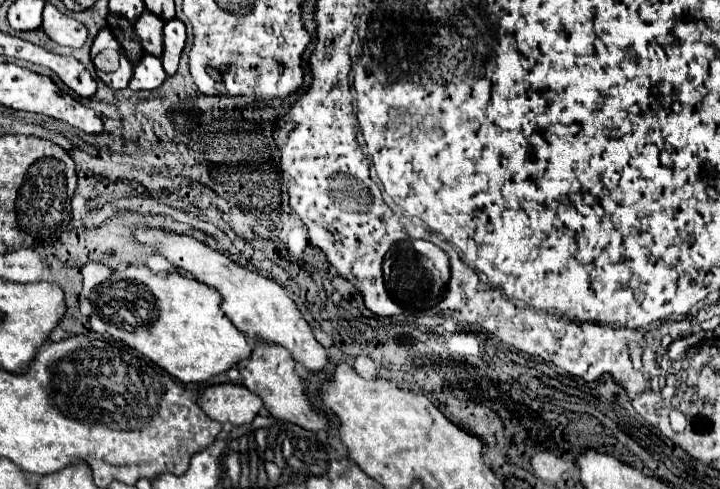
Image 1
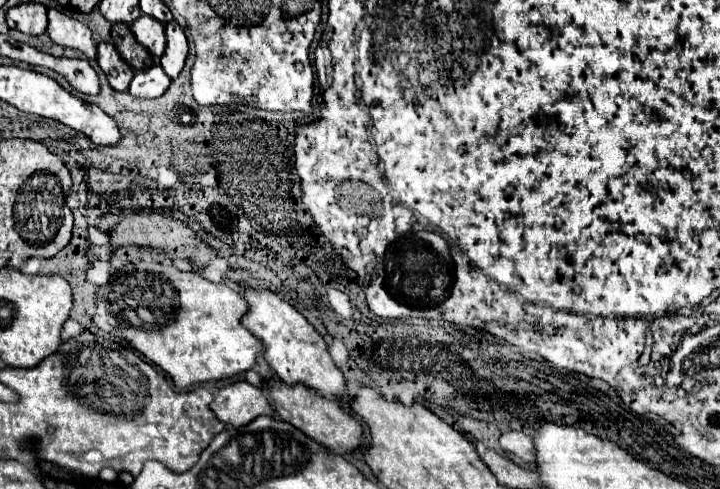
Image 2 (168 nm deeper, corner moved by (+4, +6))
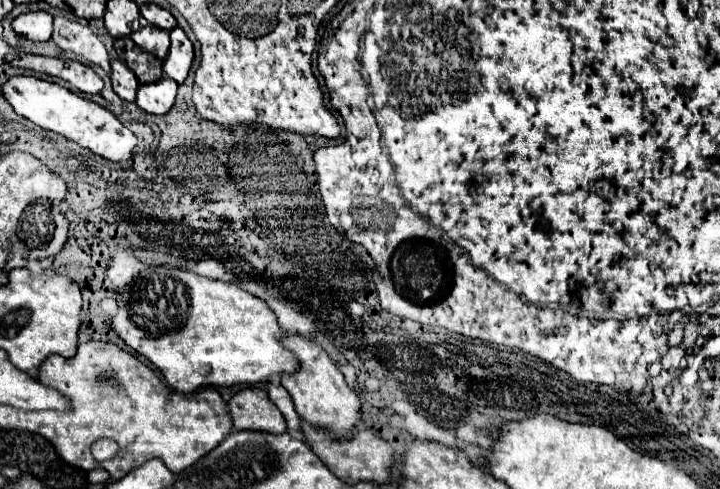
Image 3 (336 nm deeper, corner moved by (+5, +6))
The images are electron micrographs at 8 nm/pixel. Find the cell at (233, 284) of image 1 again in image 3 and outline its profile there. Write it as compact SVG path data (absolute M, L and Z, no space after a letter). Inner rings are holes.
M284 333L282 345L292 351L300 363L296 373L282 375L282 387L292 395L296 413L318 427L332 431L336 437L346 437L360 421L360 399L354 389L348 387L344 375L340 373L338 365L328 357L328 353L312 339L304 335Z

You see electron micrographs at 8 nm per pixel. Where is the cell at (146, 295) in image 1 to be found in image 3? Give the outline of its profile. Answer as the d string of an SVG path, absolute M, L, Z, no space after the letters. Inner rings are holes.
M148 267L130 285L118 291L118 313L112 317L112 331L134 351L154 363L166 383L178 393L192 393L200 387L230 387L236 383L260 383L270 375L292 373L298 369L296 357L280 345L282 327L276 321L272 309L240 289L236 283L224 283L206 279L202 275L182 271L176 267Z

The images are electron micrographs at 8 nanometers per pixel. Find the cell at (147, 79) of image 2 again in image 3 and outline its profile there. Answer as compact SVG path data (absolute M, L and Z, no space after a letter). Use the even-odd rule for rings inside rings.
M162 77L150 85L140 85L136 93L136 105L148 113L162 115L174 105L176 87L178 83L170 81L170 77Z

